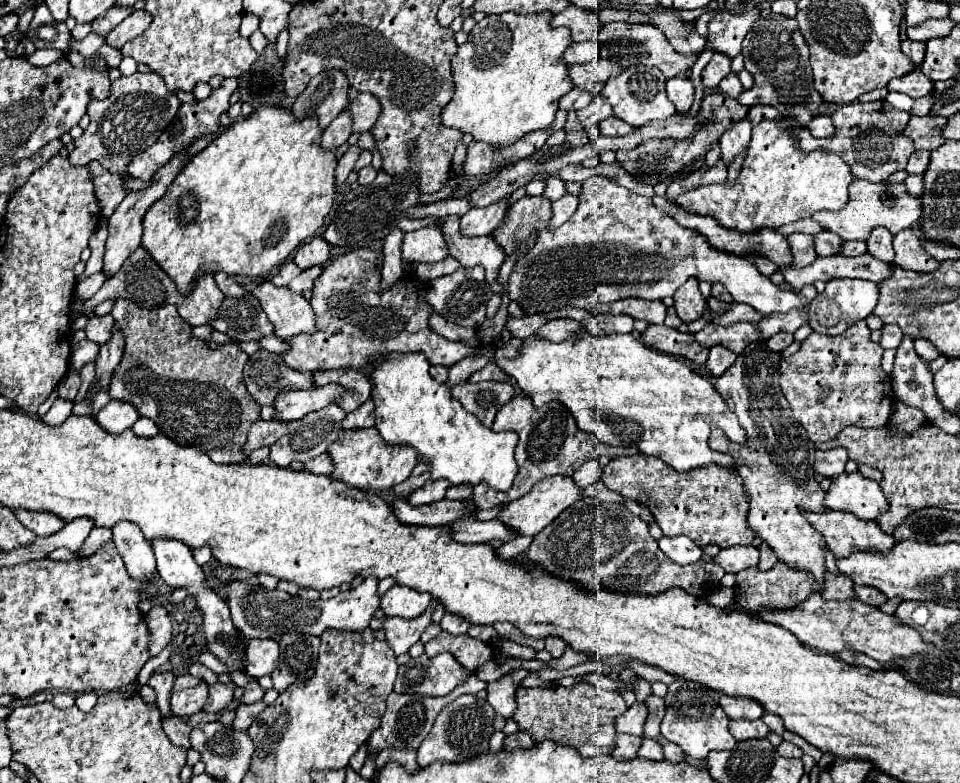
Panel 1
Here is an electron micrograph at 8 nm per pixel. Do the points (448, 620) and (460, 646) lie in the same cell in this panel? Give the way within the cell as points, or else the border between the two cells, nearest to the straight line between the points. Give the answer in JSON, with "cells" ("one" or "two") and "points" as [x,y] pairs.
{"cells":"two","points":[[442,631],[450,633],[450,635],[453,636],[467,634]]}

